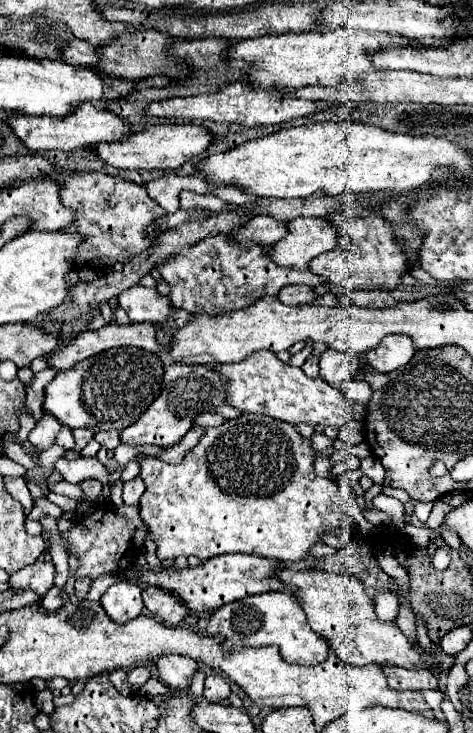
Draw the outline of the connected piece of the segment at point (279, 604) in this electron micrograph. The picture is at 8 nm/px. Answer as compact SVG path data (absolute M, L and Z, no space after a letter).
M265 592L243 598L239 602L229 602L211 614L205 632L207 636L221 636L221 648L227 654L241 648L277 644L283 660L291 664L317 666L329 656L327 640L321 640L319 634L311 632L299 600L295 600L295 596L291 596L289 592Z

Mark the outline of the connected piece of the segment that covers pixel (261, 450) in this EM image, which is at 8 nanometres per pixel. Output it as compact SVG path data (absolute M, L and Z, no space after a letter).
M241 414L235 420L225 420L221 426L217 428L207 428L205 434L201 436L199 444L187 452L185 460L179 466L171 466L167 462L161 462L157 458L143 458L141 460L141 478L145 480L145 494L141 496L139 508L141 508L141 520L145 522L145 526L151 532L153 542L157 544L157 558L163 562L167 558L175 558L175 556L199 556L201 560L209 560L213 556L219 554L229 554L229 552L241 552L241 554L253 554L253 556L261 556L261 558L269 558L269 560L277 560L277 562L297 562L301 558L305 558L307 550L313 544L321 542L321 534L325 530L339 530L343 526L343 514L339 508L335 506L335 502L339 499L339 486L335 480L331 478L319 478L313 472L313 448L311 448L311 440L303 438L295 426L281 422L281 420L271 420L271 416L259 416L259 414Z

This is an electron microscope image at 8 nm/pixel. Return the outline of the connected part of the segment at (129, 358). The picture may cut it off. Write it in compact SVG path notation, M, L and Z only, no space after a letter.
M111 348L91 356L71 370L57 372L45 386L43 412L55 416L69 428L87 428L91 432L123 430L131 426L159 396L163 362L157 354L139 348Z

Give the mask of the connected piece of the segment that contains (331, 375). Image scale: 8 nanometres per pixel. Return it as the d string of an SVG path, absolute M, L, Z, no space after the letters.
M327 350L325 354L321 354L319 360L319 368L321 368L321 378L331 384L333 388L339 388L339 384L347 378L355 378L359 372L359 360L353 354L345 354L345 352L337 352L337 350Z

